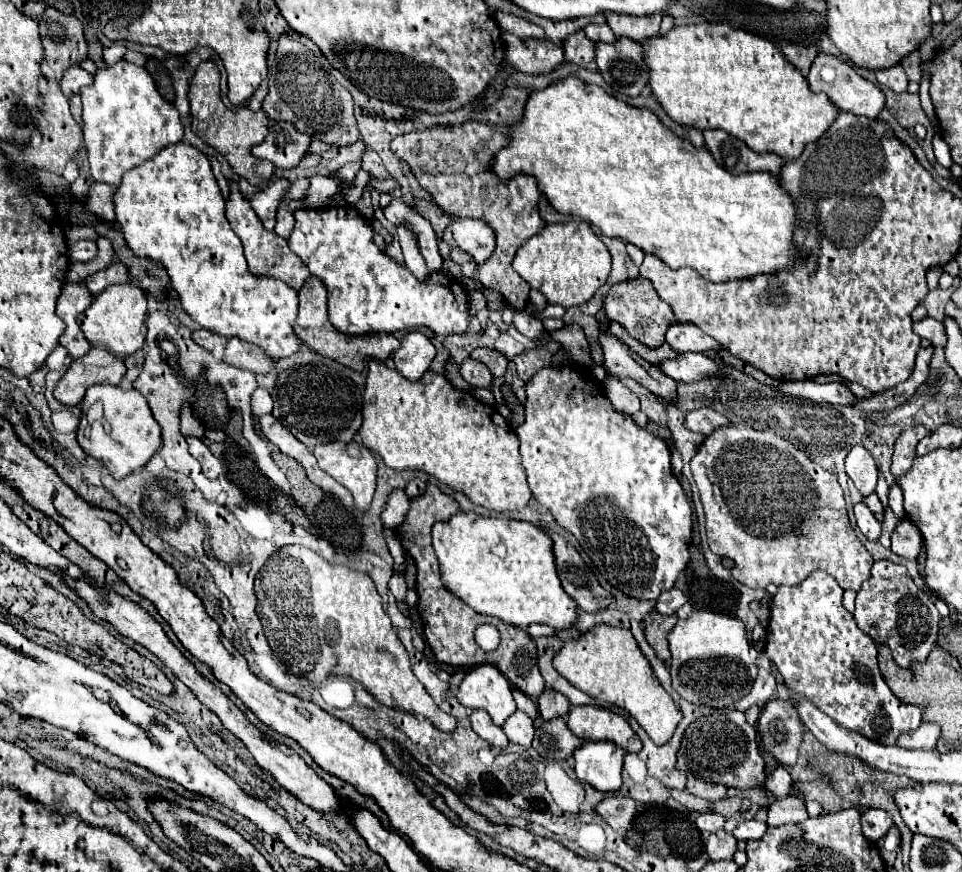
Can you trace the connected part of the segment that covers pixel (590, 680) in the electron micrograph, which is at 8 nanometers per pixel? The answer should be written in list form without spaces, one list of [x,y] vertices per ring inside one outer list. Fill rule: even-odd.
[[[607,624],[595,626],[577,640],[567,640],[555,654],[553,668],[587,696],[623,708],[639,722],[653,742],[667,742],[679,724],[679,708],[663,686],[659,686],[659,680],[655,678],[639,646],[635,646],[635,638],[631,638],[629,630]]]

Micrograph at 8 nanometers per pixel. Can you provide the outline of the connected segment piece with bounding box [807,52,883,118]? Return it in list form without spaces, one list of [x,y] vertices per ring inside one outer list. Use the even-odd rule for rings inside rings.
[[[823,52],[817,54],[807,74],[807,82],[813,92],[825,92],[831,104],[837,106],[837,110],[841,112],[851,112],[855,116],[865,116],[865,118],[877,118],[877,114],[883,110],[883,92],[869,80],[861,78],[849,64],[841,62],[831,54]]]

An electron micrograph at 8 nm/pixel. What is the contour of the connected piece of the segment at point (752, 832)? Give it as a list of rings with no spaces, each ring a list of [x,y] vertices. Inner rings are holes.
[[[745,820],[741,822],[735,830],[733,830],[733,836],[737,840],[759,840],[767,830],[767,824],[765,822],[757,822],[757,820]]]

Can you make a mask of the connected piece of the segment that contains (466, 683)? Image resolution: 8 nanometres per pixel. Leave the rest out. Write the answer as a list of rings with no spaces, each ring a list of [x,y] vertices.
[[[475,666],[461,682],[457,702],[471,710],[489,712],[495,726],[501,726],[517,710],[511,684],[495,666]]]

